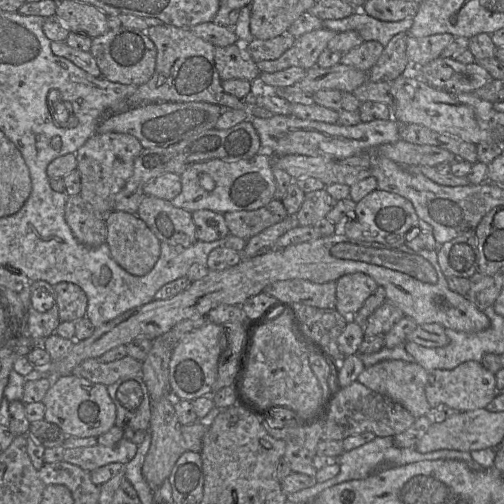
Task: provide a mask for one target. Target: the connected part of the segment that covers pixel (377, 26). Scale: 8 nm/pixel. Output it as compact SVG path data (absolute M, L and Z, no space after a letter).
M356 9L349 17L335 20L324 20L323 27L336 33L355 31L364 41L377 41L386 46L388 42L401 32L408 32L413 25L413 16L397 22L385 22Z

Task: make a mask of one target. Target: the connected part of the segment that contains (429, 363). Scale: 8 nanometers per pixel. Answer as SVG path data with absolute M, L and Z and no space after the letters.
M445 328L449 344L444 347L428 348L411 341L405 341L406 351L414 357L415 362L425 370L452 370L466 361L480 362L483 359L484 346L468 340L468 336Z

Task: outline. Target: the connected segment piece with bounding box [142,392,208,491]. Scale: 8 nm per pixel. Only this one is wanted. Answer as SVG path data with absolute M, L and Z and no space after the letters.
M172 392L166 398L159 401L151 400L151 420L149 431L151 433L151 445L142 466L142 475L151 490L157 490L169 475L179 457L186 451L198 452L202 450L203 438L208 428L199 421L182 425L174 408Z

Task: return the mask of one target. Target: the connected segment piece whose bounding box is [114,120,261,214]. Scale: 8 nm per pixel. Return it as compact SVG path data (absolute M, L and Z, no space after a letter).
M245 120L232 128L206 130L185 140L168 146L143 148L134 161L134 171L125 186L115 197L114 210L137 214L143 198L144 186L154 177L164 173L175 173L179 176L192 164L211 159L220 159L225 162L235 162L249 159L258 154L261 141L250 120Z

